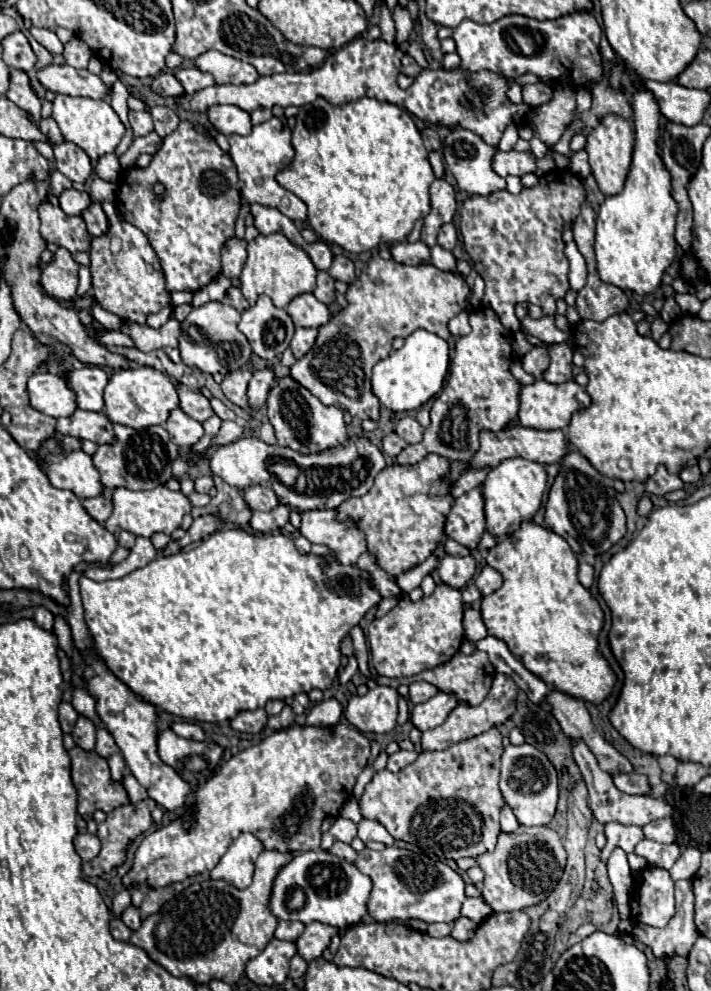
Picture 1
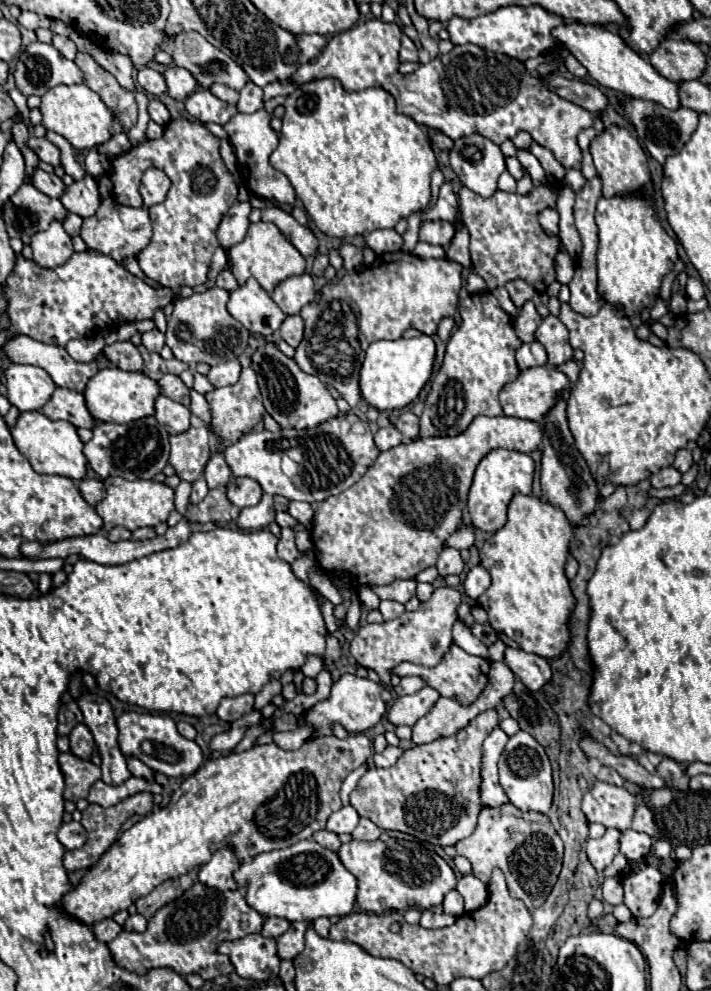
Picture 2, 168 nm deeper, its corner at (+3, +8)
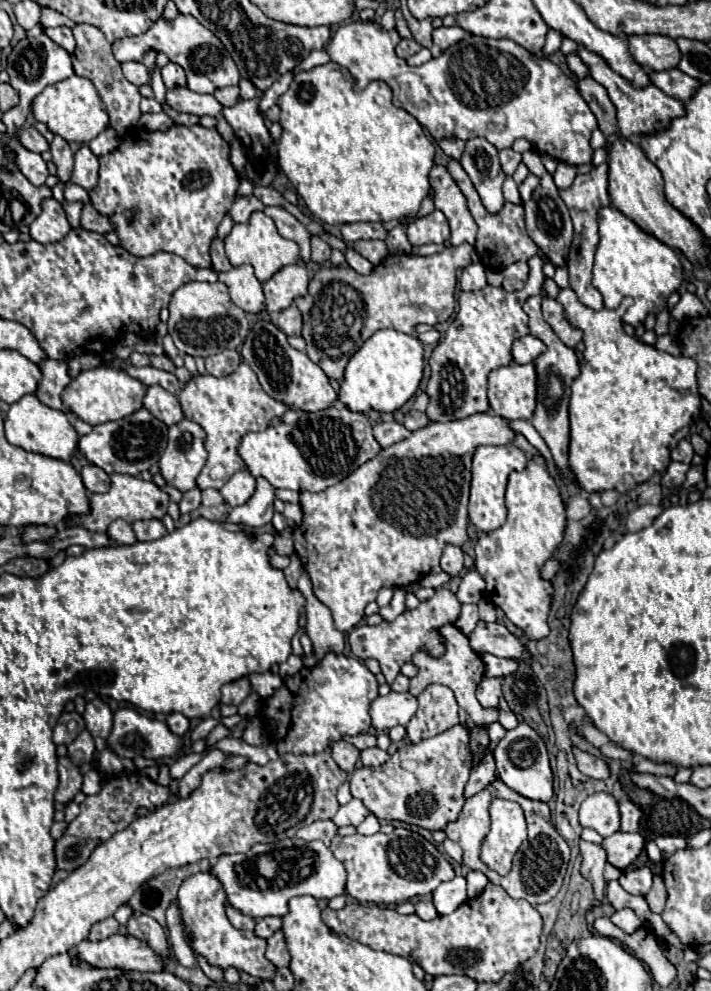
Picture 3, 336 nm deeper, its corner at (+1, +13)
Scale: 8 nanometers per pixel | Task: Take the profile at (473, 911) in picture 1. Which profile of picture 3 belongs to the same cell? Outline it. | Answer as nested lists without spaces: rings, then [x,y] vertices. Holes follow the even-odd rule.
[[[455,877],[453,881],[441,883],[435,891],[433,891],[433,903],[439,915],[449,915],[453,913],[457,907],[461,907],[467,901],[467,893],[465,893],[465,877]]]

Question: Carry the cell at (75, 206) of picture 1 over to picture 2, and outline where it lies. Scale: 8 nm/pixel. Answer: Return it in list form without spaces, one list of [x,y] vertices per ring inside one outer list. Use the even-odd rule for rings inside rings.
[[[39,168],[31,176],[31,184],[37,190],[41,190],[43,194],[55,196],[55,198],[59,198],[59,192],[63,192],[63,188],[65,188],[65,184],[61,182],[61,178],[57,178],[55,174],[47,174],[47,172],[39,170]]]

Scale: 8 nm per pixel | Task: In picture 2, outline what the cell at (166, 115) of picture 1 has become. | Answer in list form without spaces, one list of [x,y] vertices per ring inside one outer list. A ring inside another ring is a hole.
[[[151,100],[151,102],[149,102],[149,116],[151,116],[151,120],[155,120],[155,122],[161,124],[161,126],[165,126],[165,124],[171,120],[169,110],[167,110],[165,104],[159,102],[159,100]]]

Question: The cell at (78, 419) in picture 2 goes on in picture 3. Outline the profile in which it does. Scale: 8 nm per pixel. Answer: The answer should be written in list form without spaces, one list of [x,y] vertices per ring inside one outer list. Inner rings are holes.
[[[45,359],[39,365],[39,369],[43,373],[43,379],[35,393],[37,399],[51,409],[59,409],[59,411],[67,413],[67,409],[63,407],[63,401],[61,401],[63,389],[71,383],[71,377],[67,373],[67,363],[61,363],[55,359]]]

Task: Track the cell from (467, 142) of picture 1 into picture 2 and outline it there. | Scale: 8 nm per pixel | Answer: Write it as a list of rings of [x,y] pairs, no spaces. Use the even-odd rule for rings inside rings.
[[[479,134],[455,140],[449,158],[451,168],[463,186],[483,198],[489,198],[497,190],[497,178],[505,172],[505,156],[501,148]]]

